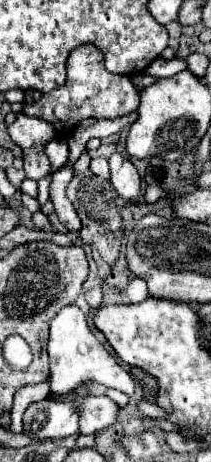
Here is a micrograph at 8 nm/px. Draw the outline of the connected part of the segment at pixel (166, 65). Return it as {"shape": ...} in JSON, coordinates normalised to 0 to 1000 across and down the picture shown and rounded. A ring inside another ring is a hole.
{"shape":[[[749,121],[749,126],[692,147],[692,160],[711,160],[711,165],[749,165],[749,169],[777,169],[777,165],[825,165],[834,156],[882,152],[882,143],[891,143],[882,130],[853,130],[853,126],[777,130],[768,121]]]}

